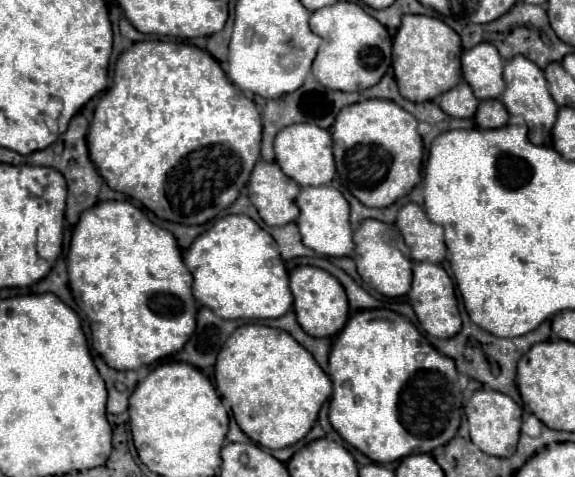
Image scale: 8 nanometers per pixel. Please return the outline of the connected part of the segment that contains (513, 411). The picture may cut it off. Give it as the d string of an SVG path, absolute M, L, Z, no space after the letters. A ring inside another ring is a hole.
M478 389L466 403L464 411L470 425L470 439L478 449L496 457L510 457L516 451L520 425L522 425L522 411L512 401L512 397L492 389Z

